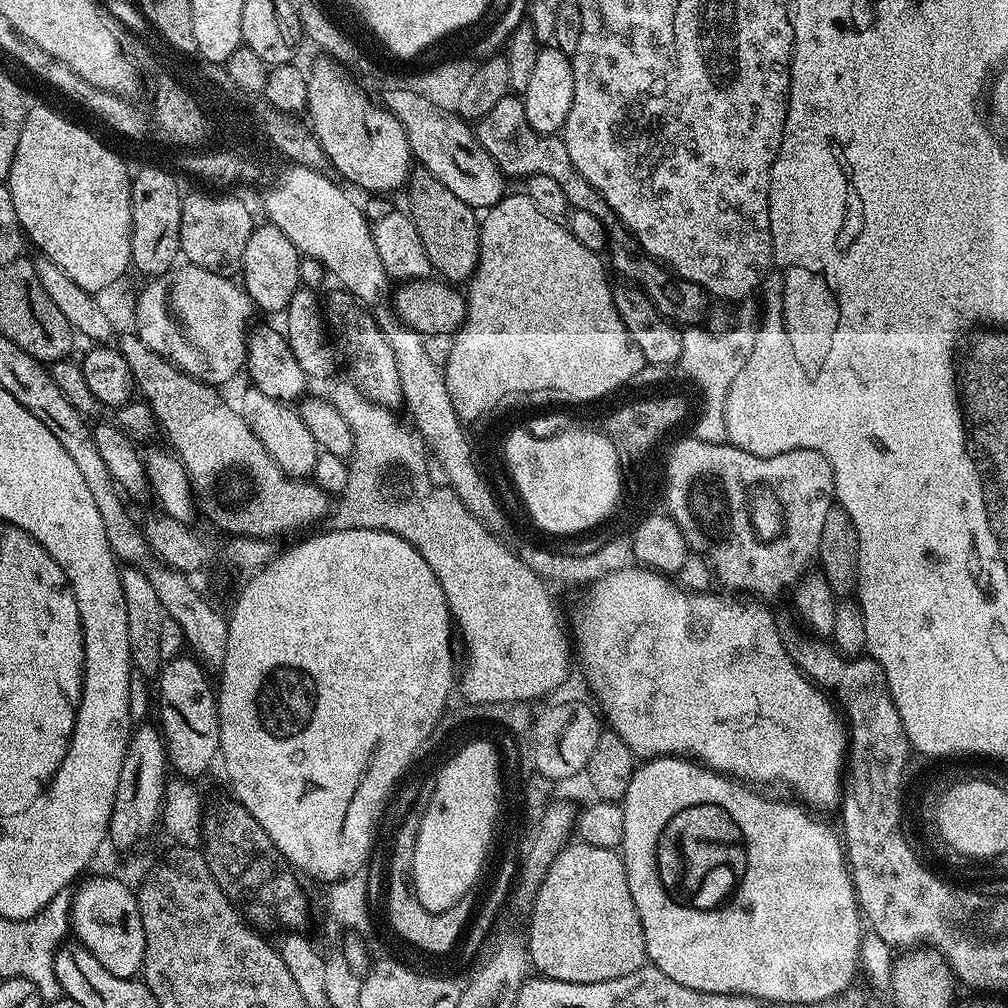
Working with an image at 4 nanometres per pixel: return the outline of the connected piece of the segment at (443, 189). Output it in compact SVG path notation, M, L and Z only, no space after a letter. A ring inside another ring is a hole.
M417 167L409 175L406 193L408 192L407 211L422 238L424 259L439 279L460 286L471 280L480 257L480 220L477 209L462 202L442 182L424 167Z

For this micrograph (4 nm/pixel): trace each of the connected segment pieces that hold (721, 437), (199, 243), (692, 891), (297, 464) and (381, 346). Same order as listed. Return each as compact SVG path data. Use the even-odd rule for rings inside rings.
M737 319L732 329L725 333L712 333L704 326L688 326L683 329L682 354L678 361L681 368L694 383L700 387L706 403L712 407L712 416L700 416L696 420L695 439L723 444L728 439L726 434L726 418L724 407L726 406L726 394L730 394L730 386L734 382L742 366L746 366L746 358L754 351L754 338L758 320L742 322Z
M192 192L183 197L180 223L180 250L183 259L202 270L235 277L246 254L246 242L254 227L252 212L245 201L231 200L227 194Z
M653 756L645 759L644 764L633 771L630 778L630 786L626 790L622 807L624 810L624 843L622 845L622 855L624 857L624 869L626 870L626 878L630 882L630 898L634 898L634 906L640 915L642 922L642 930L646 938L646 950L648 951L648 960L658 966L658 970L662 970L662 974L674 978L674 982L682 982L682 986L694 986L694 990L706 990L714 994L742 994L743 996L752 996L755 1000L769 1000L778 1003L781 1006L787 1004L819 1004L839 995L845 991L857 979L858 965L860 963L860 937L862 933L862 917L860 914L860 905L856 902L856 891L852 885L852 876L848 872L848 862L844 855L844 846L842 836L835 827L831 828L824 820L819 820L803 803L787 804L784 800L771 800L768 796L759 796L747 783L741 782L735 778L729 778L713 768L706 768L703 764L683 756Z
M253 386L246 388L240 396L238 411L254 430L258 442L266 446L274 462L278 462L278 466L288 476L311 477L318 449L314 442L314 434L310 434L306 422L302 422L299 411L291 403L269 398L268 395L262 394L262 390Z
M335 290L326 296L326 303L323 305L322 311L326 317L327 327L334 335L340 339L340 344L344 347L344 356L348 359L348 372L353 386L362 393L366 398L370 398L375 404L383 404L385 406L396 406L404 399L402 394L402 386L398 382L398 362L394 350L390 350L390 342L386 338L384 331L378 326L375 315L365 305L361 304L355 296L343 290Z

